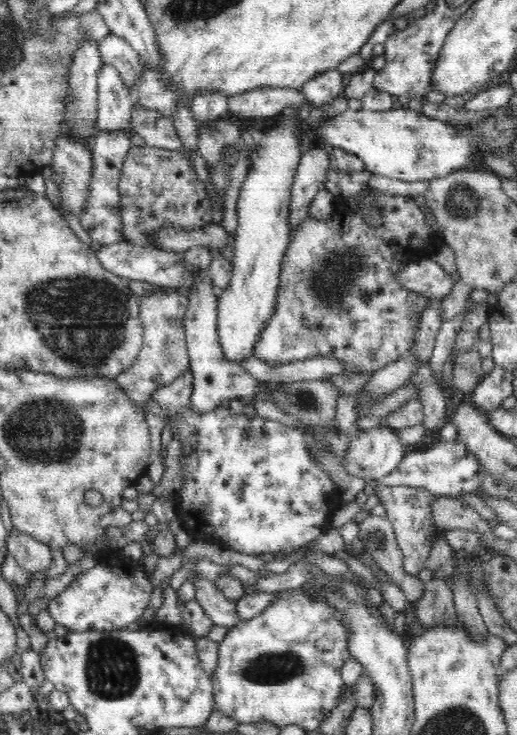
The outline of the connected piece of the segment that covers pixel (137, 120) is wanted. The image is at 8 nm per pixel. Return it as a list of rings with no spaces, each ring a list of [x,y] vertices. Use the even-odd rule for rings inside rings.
[[[134,106],[131,113],[131,128],[144,138],[148,146],[173,151],[181,150],[181,142],[173,120],[160,112]]]

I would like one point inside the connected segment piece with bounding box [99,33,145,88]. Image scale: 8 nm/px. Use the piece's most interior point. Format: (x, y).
(115, 51)

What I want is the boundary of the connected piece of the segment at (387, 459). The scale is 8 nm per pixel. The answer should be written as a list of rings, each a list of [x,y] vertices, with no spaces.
[[[381,426],[360,431],[357,438],[348,443],[347,453],[343,462],[345,470],[352,476],[358,476],[358,478],[363,478],[364,480],[378,480],[388,473],[394,472],[403,456],[409,450],[404,445],[404,441],[398,437],[399,431],[392,427]]]

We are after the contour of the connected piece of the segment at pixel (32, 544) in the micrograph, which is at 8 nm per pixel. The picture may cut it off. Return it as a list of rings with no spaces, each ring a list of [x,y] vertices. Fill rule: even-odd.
[[[12,529],[6,540],[8,553],[18,561],[18,565],[30,574],[47,570],[52,564],[51,549],[41,541],[20,530]]]

